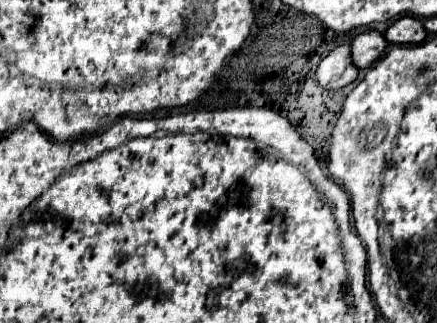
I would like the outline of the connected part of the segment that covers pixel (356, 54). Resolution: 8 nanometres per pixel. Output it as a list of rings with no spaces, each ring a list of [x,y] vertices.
[[[366,31],[366,33],[356,35],[352,39],[352,59],[354,59],[354,65],[360,67],[360,69],[370,67],[372,63],[376,63],[382,57],[386,47],[388,47],[388,41],[378,31]]]

